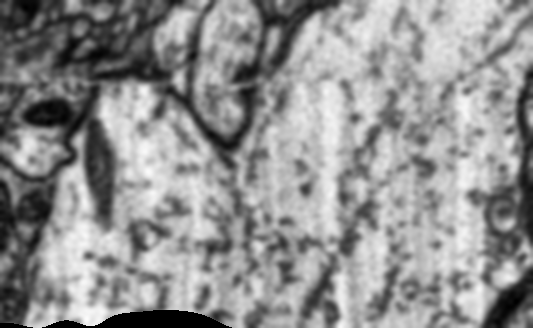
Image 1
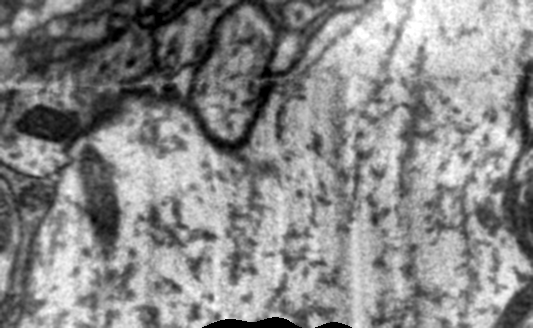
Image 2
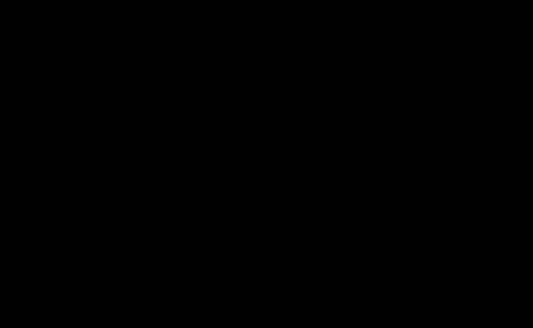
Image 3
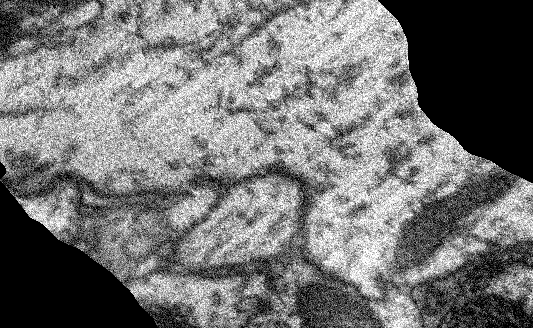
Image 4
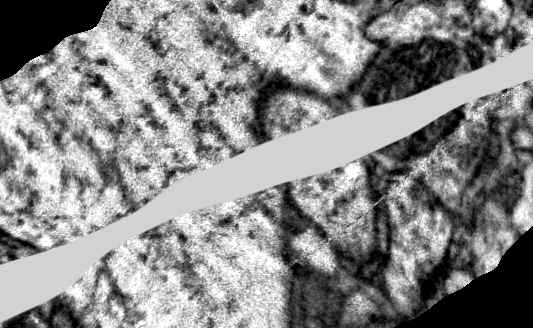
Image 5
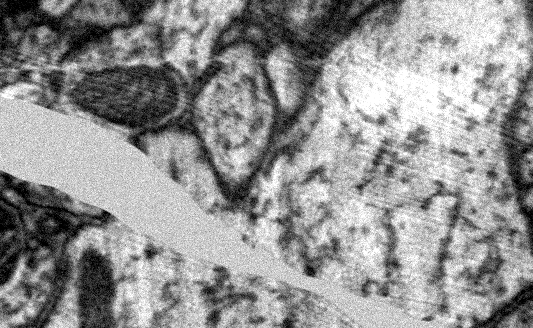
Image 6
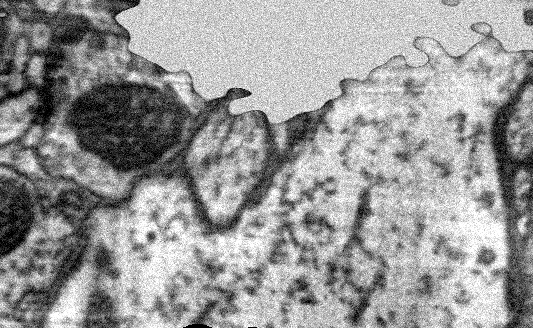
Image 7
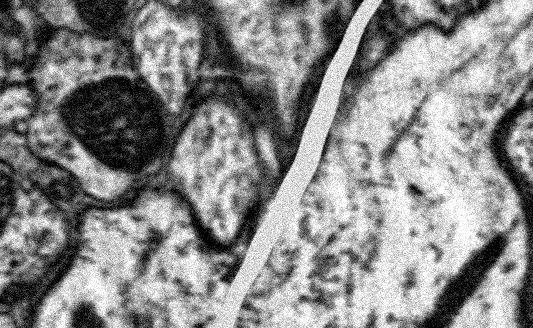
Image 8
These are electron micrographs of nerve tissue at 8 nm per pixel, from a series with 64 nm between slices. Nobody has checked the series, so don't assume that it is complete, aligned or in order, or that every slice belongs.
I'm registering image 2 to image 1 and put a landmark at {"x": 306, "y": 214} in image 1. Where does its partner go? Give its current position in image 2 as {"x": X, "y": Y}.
{"x": 313, "y": 222}

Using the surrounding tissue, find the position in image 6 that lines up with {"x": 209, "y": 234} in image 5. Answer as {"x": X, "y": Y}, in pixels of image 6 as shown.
{"x": 356, "y": 141}

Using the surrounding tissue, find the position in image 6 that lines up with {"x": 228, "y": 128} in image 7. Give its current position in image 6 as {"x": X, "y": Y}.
{"x": 227, "y": 101}

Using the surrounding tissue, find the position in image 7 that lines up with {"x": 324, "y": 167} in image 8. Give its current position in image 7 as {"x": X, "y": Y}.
{"x": 308, "y": 158}

